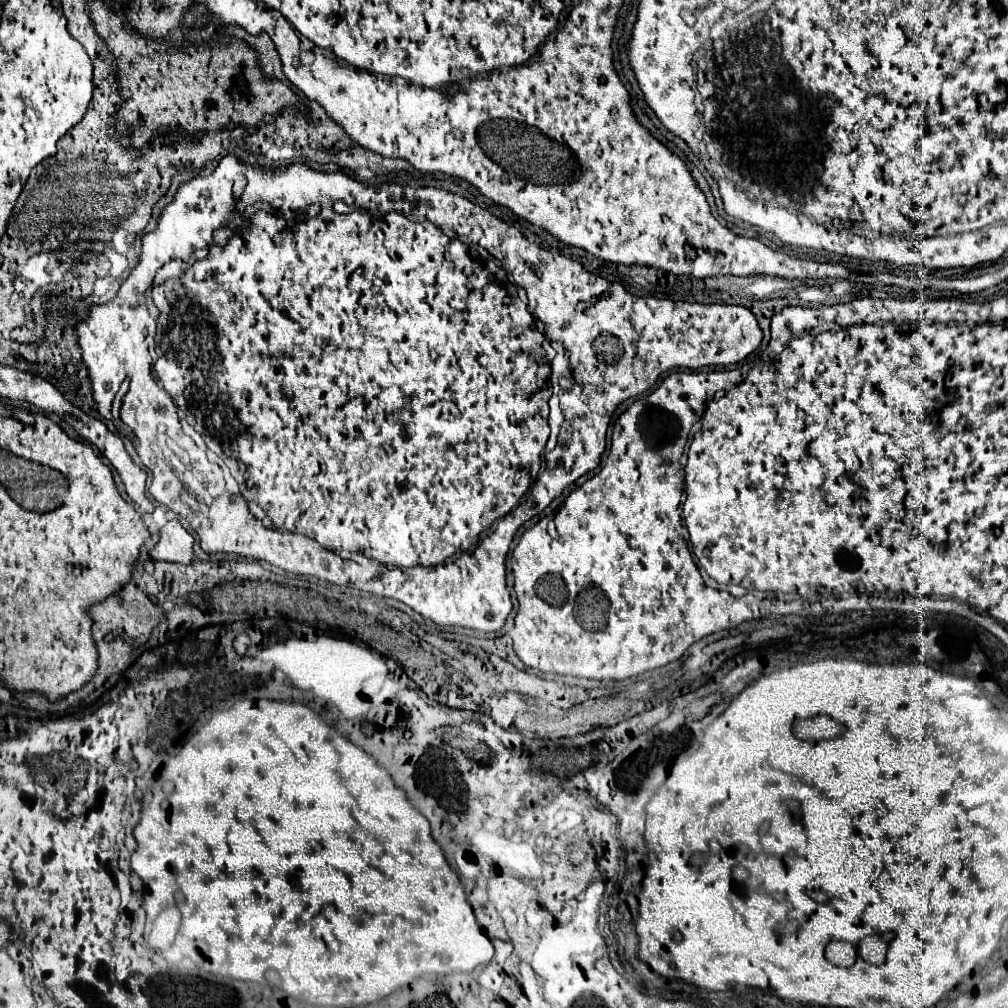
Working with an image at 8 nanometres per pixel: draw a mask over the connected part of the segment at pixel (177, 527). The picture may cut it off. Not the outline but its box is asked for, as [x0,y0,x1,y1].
[149,520,197,564]

